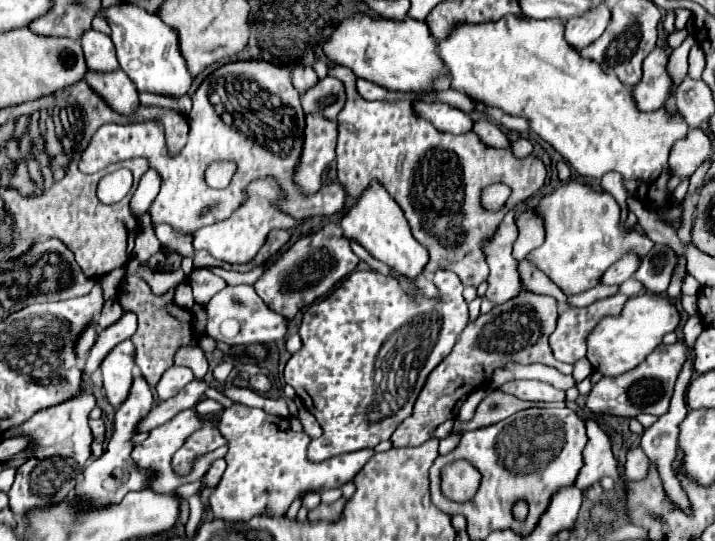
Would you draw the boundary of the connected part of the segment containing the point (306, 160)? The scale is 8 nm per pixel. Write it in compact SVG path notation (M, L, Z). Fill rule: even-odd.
M308 114L304 136L304 152L296 168L296 182L306 194L314 194L320 188L326 166L336 158L336 122L322 114Z

